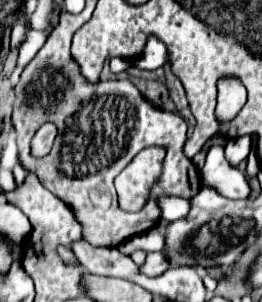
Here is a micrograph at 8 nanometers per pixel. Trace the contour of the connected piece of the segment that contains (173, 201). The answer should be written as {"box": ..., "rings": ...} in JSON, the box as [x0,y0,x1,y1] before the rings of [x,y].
{"box":[159,197,189,221],"rings":[[[161,197],[159,207],[163,209],[163,217],[167,221],[179,221],[181,217],[189,215],[189,199],[181,197]]]}

